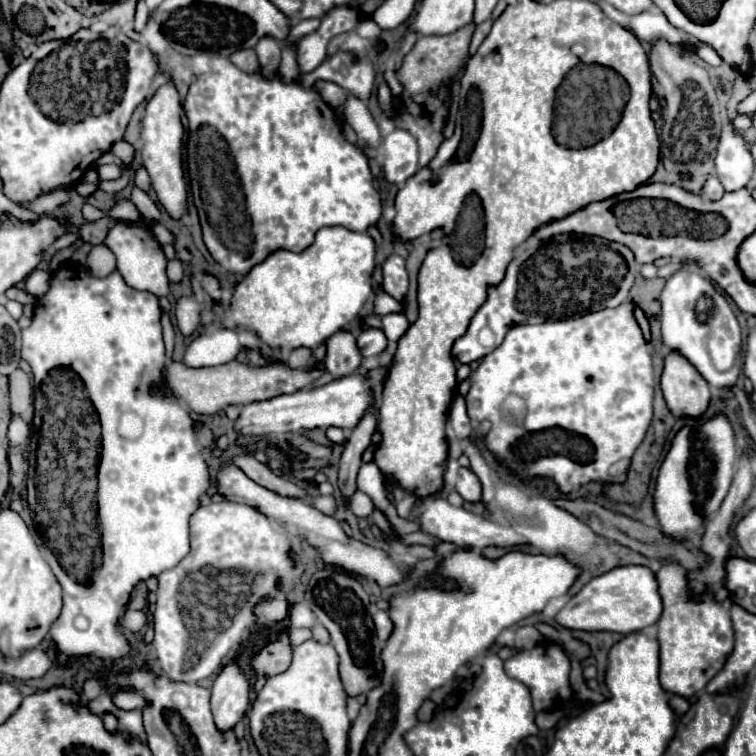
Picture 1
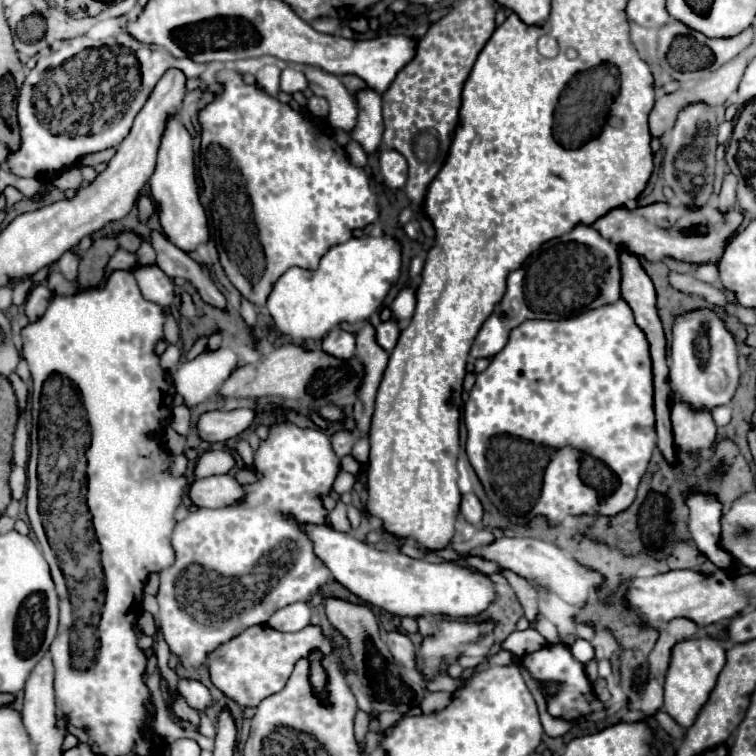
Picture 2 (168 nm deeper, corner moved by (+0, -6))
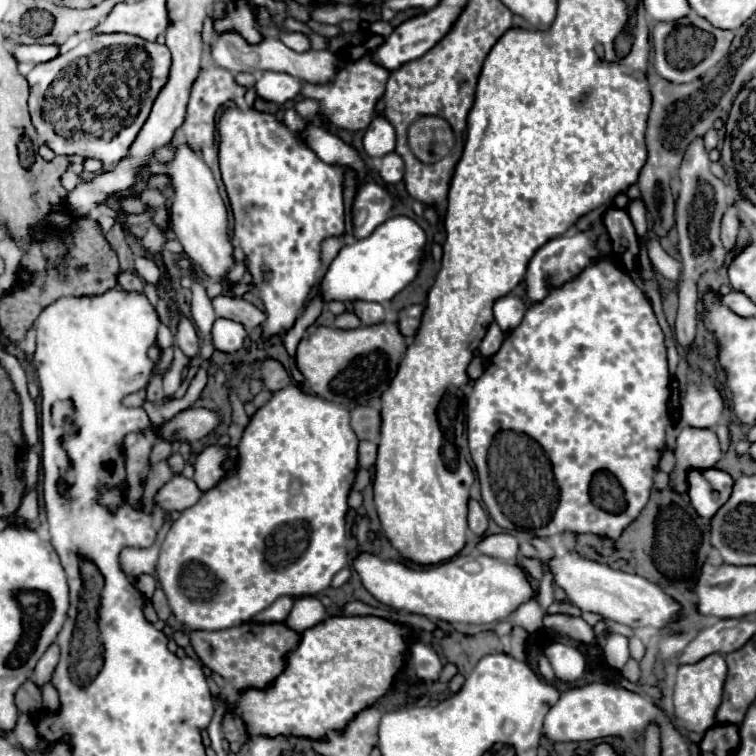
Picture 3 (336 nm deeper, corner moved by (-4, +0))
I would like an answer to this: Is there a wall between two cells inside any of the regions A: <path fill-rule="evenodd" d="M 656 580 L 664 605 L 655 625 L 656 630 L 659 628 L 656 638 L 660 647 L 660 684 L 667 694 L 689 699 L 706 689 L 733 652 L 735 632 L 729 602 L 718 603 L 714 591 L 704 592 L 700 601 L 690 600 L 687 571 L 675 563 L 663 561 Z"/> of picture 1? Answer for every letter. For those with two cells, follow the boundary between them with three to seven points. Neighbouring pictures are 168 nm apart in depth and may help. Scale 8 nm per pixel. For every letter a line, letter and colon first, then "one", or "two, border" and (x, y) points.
A: one

